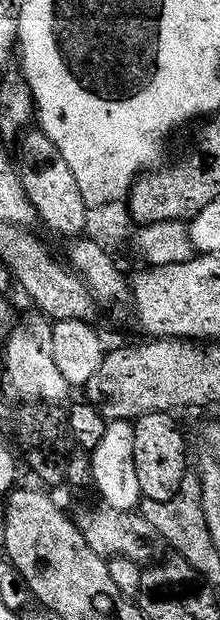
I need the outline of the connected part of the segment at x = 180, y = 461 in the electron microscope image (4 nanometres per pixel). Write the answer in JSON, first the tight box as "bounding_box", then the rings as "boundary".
{"bounding_box":[133,412,188,502],"boundary":[[[150,412],[134,421],[133,466],[137,470],[137,486],[144,500],[165,502],[177,494],[184,476],[188,475],[187,440],[171,412]]]}

